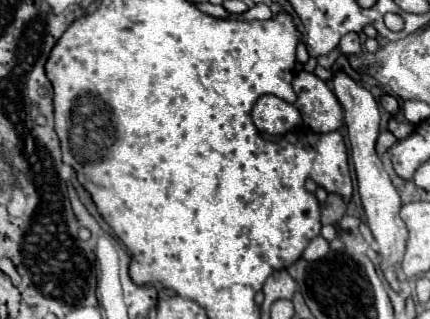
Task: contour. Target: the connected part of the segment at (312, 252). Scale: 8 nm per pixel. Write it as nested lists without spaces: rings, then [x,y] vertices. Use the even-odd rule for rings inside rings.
[[[319,235],[319,237],[315,237],[315,239],[307,245],[307,249],[303,251],[303,259],[313,261],[313,259],[321,259],[321,257],[325,257],[327,253],[329,253],[329,243]]]

